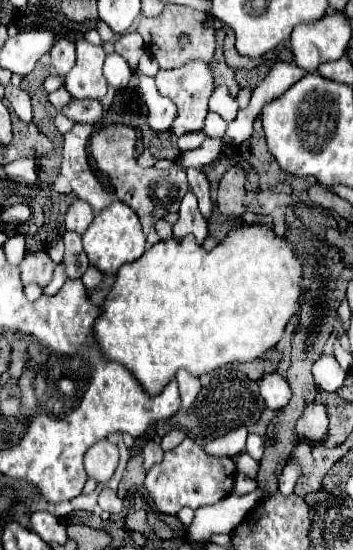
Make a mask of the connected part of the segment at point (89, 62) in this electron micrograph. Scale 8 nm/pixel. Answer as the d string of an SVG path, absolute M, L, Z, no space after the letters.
M88 41L76 43L76 65L70 69L66 79L66 91L76 99L102 99L106 95L106 79L102 75L102 65L106 53L100 45L92 45Z

